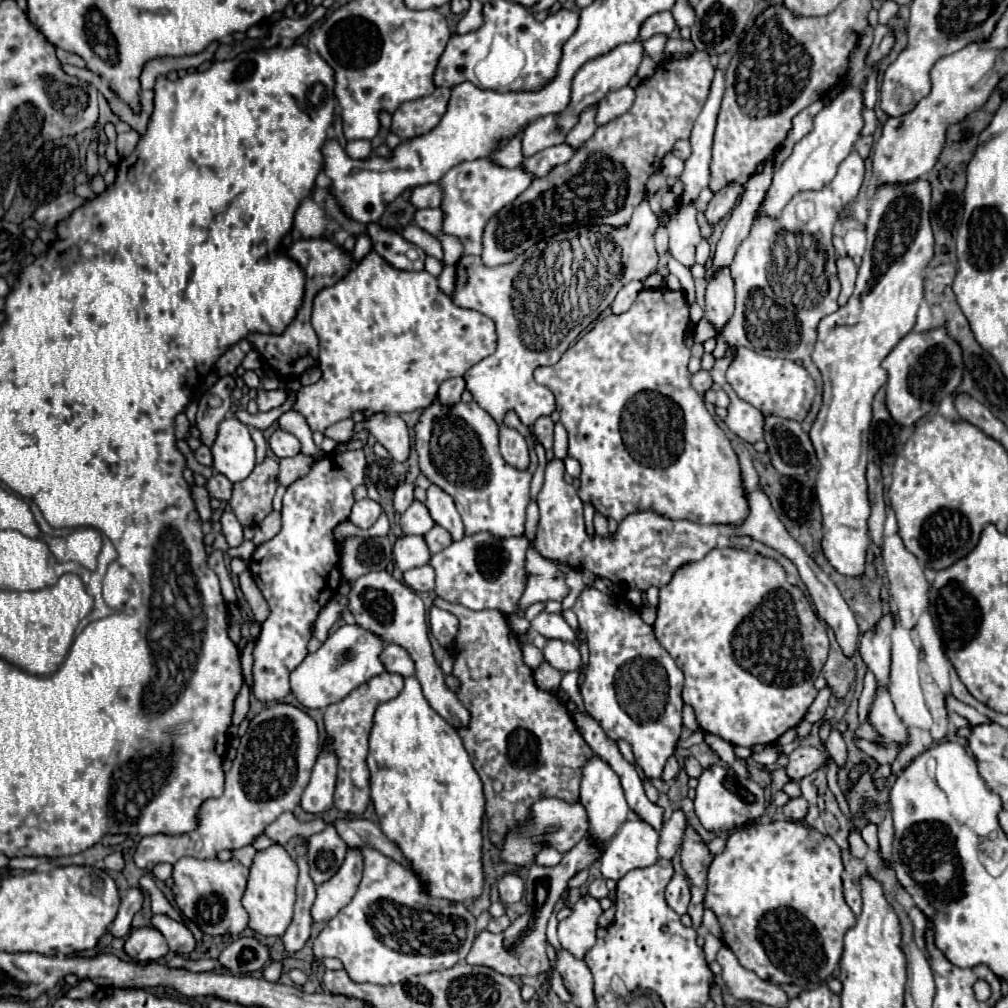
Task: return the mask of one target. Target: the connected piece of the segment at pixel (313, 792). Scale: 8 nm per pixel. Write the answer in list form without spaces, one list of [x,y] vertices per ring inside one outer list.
[[[322,748],[314,768],[312,778],[302,794],[302,808],[310,814],[320,814],[332,808],[334,786],[336,786],[336,756]]]

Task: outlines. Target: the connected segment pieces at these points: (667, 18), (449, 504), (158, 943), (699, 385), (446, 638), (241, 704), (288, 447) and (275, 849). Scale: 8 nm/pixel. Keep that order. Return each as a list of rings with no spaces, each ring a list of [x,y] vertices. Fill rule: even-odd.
[[[658,12],[652,14],[640,28],[640,40],[648,40],[654,34],[666,34],[670,36],[676,30],[676,20],[672,16],[672,12]]]
[[[434,484],[428,488],[426,508],[428,508],[432,520],[438,526],[442,526],[442,528],[446,528],[450,532],[454,542],[464,538],[464,524],[462,524],[462,518],[460,518],[458,510],[456,510],[452,498],[444,490],[434,486]]]
[[[146,926],[132,930],[124,944],[124,952],[130,956],[130,960],[138,964],[148,964],[164,958],[168,954],[168,946],[158,930]]]
[[[706,370],[696,372],[696,374],[692,376],[692,386],[694,386],[694,390],[696,390],[700,396],[704,396],[704,394],[712,388],[712,376],[710,376],[710,372],[706,372]]]
[[[433,605],[429,612],[429,625],[430,632],[439,643],[448,650],[452,650],[453,646],[450,645],[458,632],[458,619],[453,614],[445,614],[443,610]]]
[[[244,684],[242,690],[240,690],[240,694],[236,696],[236,704],[234,704],[234,716],[232,716],[234,726],[240,726],[242,720],[246,718],[248,710],[250,710],[250,700],[248,700],[248,696],[250,696],[250,688]]]
[[[276,430],[268,444],[272,442],[272,452],[278,456],[278,458],[286,458],[286,456],[296,456],[300,452],[300,442],[296,436],[288,434],[288,432],[282,432],[282,430]]]
[[[272,844],[268,850],[256,854],[254,864],[250,868],[248,888],[242,898],[242,906],[250,914],[248,926],[254,932],[262,936],[282,936],[286,932],[294,914],[296,882],[298,882],[298,866],[280,844]]]

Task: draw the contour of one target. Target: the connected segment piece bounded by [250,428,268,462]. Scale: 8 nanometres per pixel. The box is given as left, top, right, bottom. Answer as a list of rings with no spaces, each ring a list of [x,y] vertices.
[[[250,428],[250,434],[252,434],[254,442],[256,442],[256,462],[262,462],[264,456],[266,456],[266,448],[268,448],[268,444],[266,444],[266,440],[264,440],[264,436],[262,436],[260,430]]]

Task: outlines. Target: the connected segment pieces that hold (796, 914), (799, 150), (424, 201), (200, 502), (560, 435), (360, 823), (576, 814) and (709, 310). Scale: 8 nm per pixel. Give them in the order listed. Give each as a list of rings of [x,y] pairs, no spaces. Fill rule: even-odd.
[[[754,822],[736,828],[722,854],[716,854],[708,868],[704,908],[710,908],[722,928],[722,942],[738,956],[740,964],[772,984],[796,984],[814,988],[838,966],[844,948],[844,934],[856,924],[856,916],[842,894],[840,848],[830,836],[796,822]]]
[[[846,86],[834,100],[830,100],[814,118],[814,128],[810,134],[806,134],[792,150],[792,154],[784,160],[784,164],[776,170],[770,190],[766,192],[766,198],[758,210],[770,216],[778,216],[782,208],[788,204],[788,200],[804,190],[820,190],[836,176],[838,164],[852,152],[854,142],[862,136],[864,128],[864,92],[858,86]]]
[[[424,184],[412,190],[410,194],[410,204],[418,210],[422,208],[438,208],[442,202],[442,194],[438,184]]]
[[[192,486],[192,498],[196,502],[196,510],[200,514],[200,518],[204,522],[208,522],[212,518],[212,508],[210,508],[210,496],[206,492],[206,488],[200,486]]]
[[[556,422],[556,428],[554,428],[554,454],[556,458],[568,456],[568,432],[560,422]]]
[[[362,818],[338,820],[336,830],[350,848],[362,848],[362,846],[374,848],[384,856],[398,860],[398,864],[402,864],[406,870],[412,870],[412,864],[406,860],[406,856],[402,856],[402,850],[390,838],[386,838],[384,832],[374,822]]]
[[[540,798],[532,804],[530,816],[516,824],[508,834],[504,836],[502,844],[498,846],[498,860],[496,864],[514,864],[518,868],[526,868],[536,862],[538,852],[544,848],[556,848],[558,852],[566,854],[572,850],[586,834],[588,834],[588,816],[586,808],[580,802],[566,802],[560,798]]]
[[[726,266],[718,268],[718,272],[714,272],[714,276],[708,280],[704,316],[720,332],[724,324],[730,320],[732,312],[734,312],[734,278],[730,276],[730,268]]]

